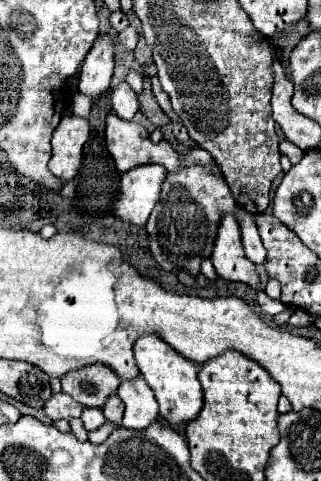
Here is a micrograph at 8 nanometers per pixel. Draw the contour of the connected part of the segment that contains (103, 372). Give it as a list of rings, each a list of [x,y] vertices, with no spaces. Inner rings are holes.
[[[93,364],[67,372],[61,378],[63,392],[85,408],[103,408],[105,400],[115,394],[121,378],[107,366]]]

